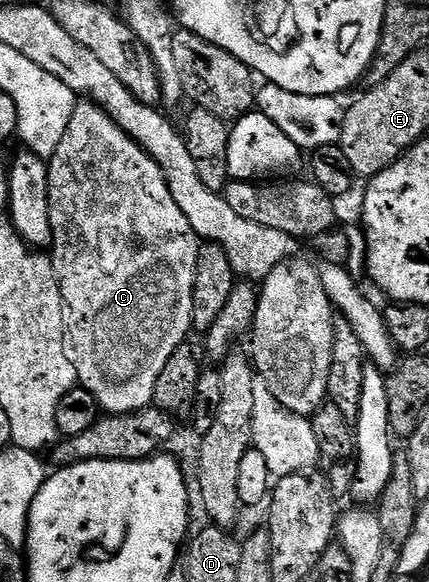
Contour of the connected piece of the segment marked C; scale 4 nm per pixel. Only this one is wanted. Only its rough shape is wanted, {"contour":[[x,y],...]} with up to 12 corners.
{"contour":[[76,103],[48,160],[77,386],[142,411],[200,246],[164,173]]}

